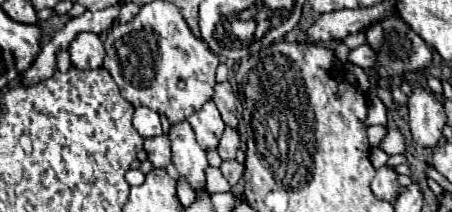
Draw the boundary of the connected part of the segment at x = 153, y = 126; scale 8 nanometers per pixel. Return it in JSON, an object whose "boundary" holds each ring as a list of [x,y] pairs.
{"boundary":[[[146,106],[134,108],[132,124],[140,132],[140,136],[144,136],[144,138],[146,136],[160,136],[162,134],[162,126],[160,126],[158,112],[154,112],[154,110],[146,108]]]}

